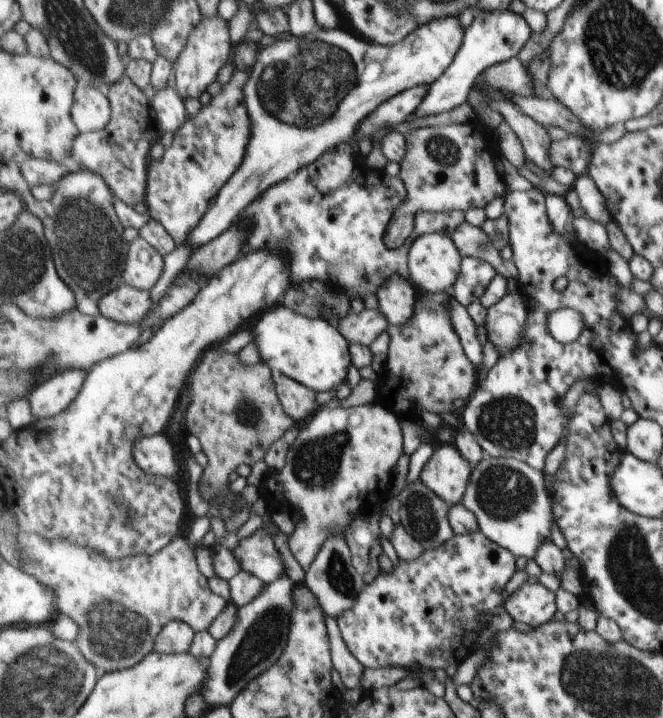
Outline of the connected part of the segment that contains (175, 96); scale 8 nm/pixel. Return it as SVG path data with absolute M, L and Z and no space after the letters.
M167 86L164 89L157 89L155 92L148 92L157 111L158 121L163 132L171 132L173 136L178 133L190 119L189 112L183 104L182 96L177 88Z

